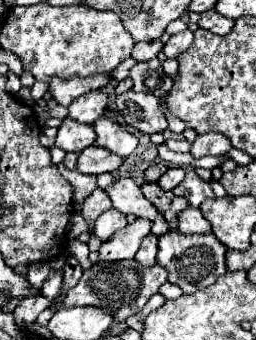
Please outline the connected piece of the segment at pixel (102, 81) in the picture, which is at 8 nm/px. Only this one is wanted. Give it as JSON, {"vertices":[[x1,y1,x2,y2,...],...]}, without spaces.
{"vertices":[[91,75,91,77,73,77,73,79,59,79,59,77,51,77,49,79,49,89,53,99,59,105,69,105,71,101,75,101,77,97,81,97,83,93,91,91,91,89,103,89,111,83,111,77,107,75]]}

